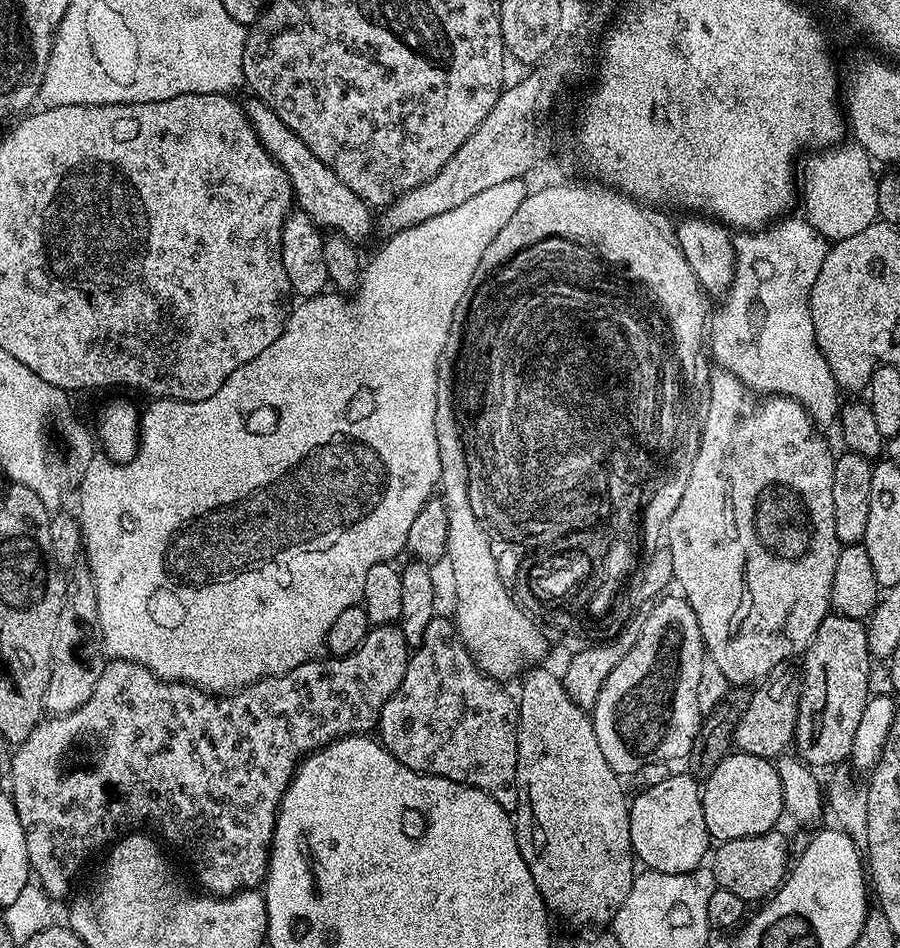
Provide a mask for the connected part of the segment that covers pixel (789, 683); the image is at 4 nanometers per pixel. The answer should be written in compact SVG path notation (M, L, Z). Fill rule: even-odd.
M788 662L774 666L774 670L759 681L753 701L746 706L745 712L735 723L732 743L739 751L754 754L763 760L772 760L787 748L789 751L796 734L801 682L797 669L795 672L792 666Z

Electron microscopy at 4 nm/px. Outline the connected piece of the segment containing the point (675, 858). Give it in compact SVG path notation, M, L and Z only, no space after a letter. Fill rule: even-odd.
M673 771L666 782L641 788L631 797L630 842L635 859L645 869L662 874L686 874L701 867L709 855L710 837L706 830L706 814L702 814L701 781L693 773Z

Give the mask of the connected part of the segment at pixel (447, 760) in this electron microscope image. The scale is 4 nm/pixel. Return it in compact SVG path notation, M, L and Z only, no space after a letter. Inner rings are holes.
M437 614L426 626L422 642L415 645L408 657L406 674L402 686L382 706L378 739L402 766L423 776L441 776L450 782L465 784L482 790L498 802L509 814L515 813L520 801L520 786L516 782L516 763L518 762L518 704L507 692L501 681L487 676L476 665L476 660L466 650L466 646L456 635L456 626L444 614Z

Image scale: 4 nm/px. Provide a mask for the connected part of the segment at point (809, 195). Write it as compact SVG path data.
M841 142L833 147L817 151L809 155L808 161L802 164L802 204L808 224L814 226L821 236L829 242L854 238L854 234L862 234L866 226L877 223L880 211L878 210L878 190L876 189L877 173L872 173L874 161L868 151L855 142Z

